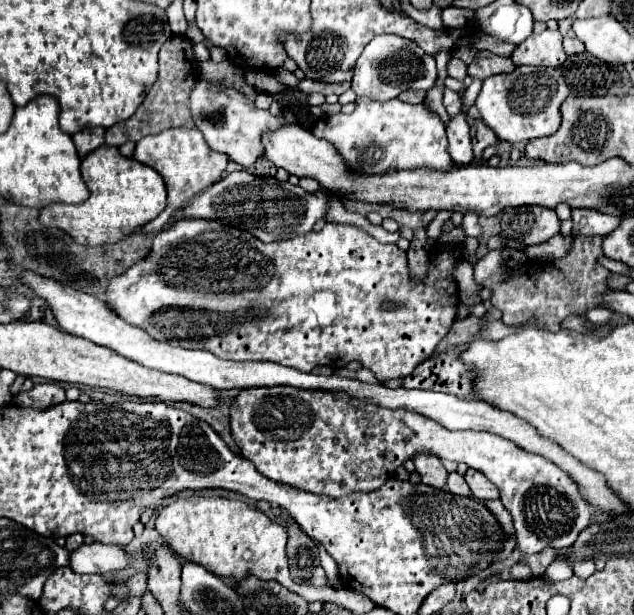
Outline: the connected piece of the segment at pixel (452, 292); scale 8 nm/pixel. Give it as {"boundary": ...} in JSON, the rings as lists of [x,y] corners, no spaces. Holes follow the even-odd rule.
{"boundary":[[[182,219],[182,221],[174,223],[170,229],[160,231],[154,237],[152,249],[146,259],[132,265],[126,273],[110,279],[104,295],[106,295],[106,305],[120,319],[126,319],[126,323],[130,323],[134,327],[142,327],[152,339],[158,339],[164,343],[174,343],[178,347],[182,345],[186,349],[204,349],[204,351],[214,353],[220,359],[232,359],[232,361],[272,361],[272,363],[294,367],[298,371],[312,371],[318,365],[330,365],[330,367],[342,369],[350,361],[358,361],[358,363],[362,363],[362,367],[370,369],[380,383],[384,383],[388,379],[398,379],[398,377],[404,379],[406,375],[410,375],[418,363],[422,363],[428,355],[432,355],[432,351],[436,349],[440,339],[450,331],[450,327],[456,319],[456,309],[458,309],[458,287],[456,287],[456,281],[452,279],[452,265],[458,259],[460,259],[458,247],[454,249],[454,245],[436,243],[430,251],[428,275],[422,283],[416,283],[408,277],[406,251],[398,249],[396,245],[386,245],[386,243],[376,241],[372,235],[368,235],[366,231],[362,231],[356,225],[328,221],[324,225],[324,229],[318,233],[310,231],[310,235],[298,235],[298,237],[292,237],[286,241],[276,241],[276,243],[262,243],[260,239],[252,237],[250,233],[238,231],[238,229],[228,229],[226,225],[222,225],[218,221]],[[384,301],[394,301],[394,303],[398,303],[398,307],[386,311],[386,309],[382,309]]]}

